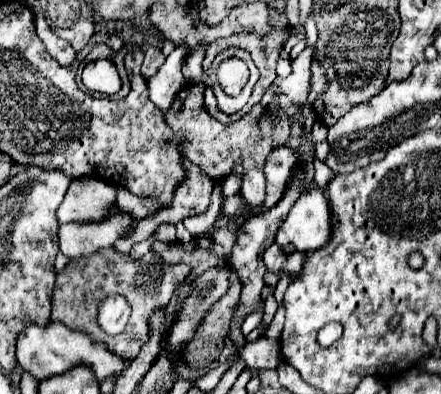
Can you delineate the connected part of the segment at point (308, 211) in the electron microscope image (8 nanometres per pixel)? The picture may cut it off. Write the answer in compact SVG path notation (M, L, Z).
M306 189L300 199L292 205L288 217L284 219L284 223L280 225L278 233L276 233L276 243L286 249L286 247L294 247L296 251L316 251L318 247L322 247L326 243L326 239L330 237L330 207L328 207L328 199L320 189Z

